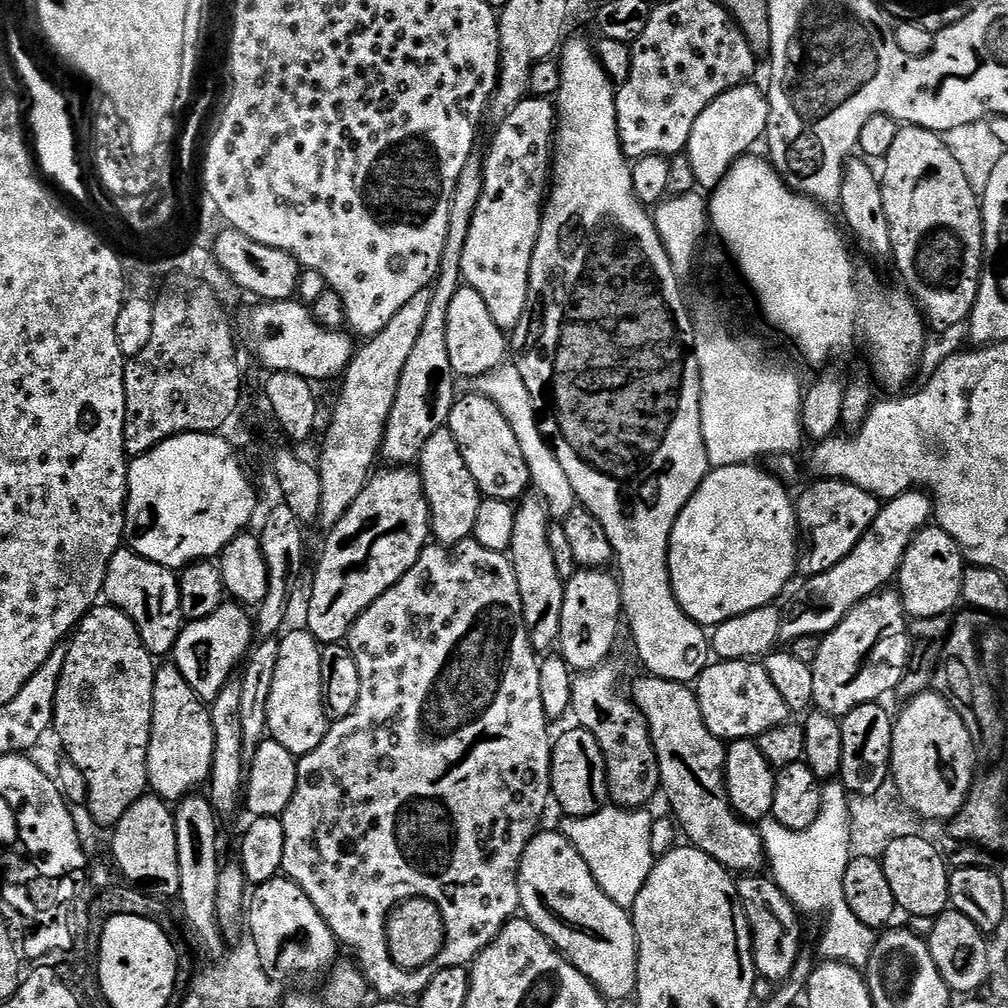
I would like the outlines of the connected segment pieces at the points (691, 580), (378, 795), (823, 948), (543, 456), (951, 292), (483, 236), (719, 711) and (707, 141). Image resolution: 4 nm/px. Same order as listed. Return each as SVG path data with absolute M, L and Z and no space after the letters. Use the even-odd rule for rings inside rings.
M755 463L735 464L734 466L722 466L721 468L712 468L704 481L698 486L696 493L686 502L686 506L678 514L674 522L674 530L670 534L668 543L668 573L672 579L672 589L676 595L676 601L682 606L684 613L691 618L695 624L711 630L717 624L726 622L730 618L738 618L738 614L746 614L750 610L765 608L767 604L779 601L780 591L788 584L791 576L797 575L796 571L796 549L798 547L798 533L796 530L796 514L794 511L794 500L783 483L777 477L773 476L771 471L764 472Z
M469 538L457 544L449 544L447 546L439 542L432 542L424 547L423 550L420 551L418 562L414 562L414 566L410 566L410 570L406 570L406 574L403 578L394 586L390 586L390 590L386 590L386 594L382 594L377 598L377 600L353 622L352 629L350 629L346 637L346 647L351 650L354 662L358 662L358 678L362 682L362 690L358 690L358 706L354 706L354 710L350 714L346 714L346 718L335 721L335 723L329 727L326 738L322 738L322 742L313 752L299 757L296 765L294 798L290 798L290 806L286 806L282 817L285 828L285 854L282 855L282 872L285 877L291 879L306 892L306 897L310 898L310 901L313 902L314 906L317 908L318 914L325 919L326 925L328 925L330 930L335 934L337 941L339 941L343 947L345 944L345 946L353 952L351 955L354 957L355 963L359 965L360 973L364 975L364 981L368 983L369 989L371 989L373 993L377 992L377 997L386 1000L405 998L404 996L416 998L419 997L420 993L426 990L430 978L434 978L434 974L438 974L438 970L463 968L471 965L472 961L476 959L476 955L484 950L497 934L502 931L505 924L521 911L520 891L518 890L520 859L526 850L526 846L531 842L532 837L536 835L538 829L541 827L540 819L544 816L544 807L550 804L550 797L552 795L552 745L554 743L554 736L553 733L548 733L550 721L546 710L542 706L540 660L538 659L537 653L532 650L532 643L528 641L528 631L524 625L524 615L522 614L522 598L518 590L518 578L514 574L514 566L512 565L511 559L509 559L505 553L486 550L486 546L482 546L475 538ZM416 897L428 899L441 911L442 922L444 923L444 944L431 964L422 966L421 969L408 971L399 968L399 966L391 960L391 956L388 953L385 924L388 921L389 913L397 904Z
M828 782L820 794L818 818L806 830L790 830L771 818L759 821L758 831L764 843L764 855L771 879L786 894L797 913L808 916L828 915L818 952L824 960L837 960L863 969L867 965L877 933L867 928L850 910L844 897L846 866L852 861L850 846L849 793L843 783Z
M505 362L490 370L486 374L475 377L475 395L490 398L498 410L510 422L514 430L514 438L518 438L518 446L522 446L522 454L526 458L526 466L532 475L530 484L538 493L541 500L548 505L548 514L553 521L563 522L566 514L578 506L574 486L570 486L570 478L566 478L566 470L558 462L558 458L552 454L552 445L544 439L540 433L538 414L532 408L530 390L526 390L526 382L522 382L522 374L518 374L515 363Z
M911 126L901 127L894 138L894 146L890 146L890 150L882 157L882 164L884 172L882 168L880 189L886 222L890 222L891 259L896 260L896 268L904 279L903 287L916 301L931 327L932 324L936 328L963 325L978 298L980 273L984 268L984 213L981 197L970 188L962 166L939 132Z
M525 98L521 104L514 106L514 110L510 110L508 117L495 129L496 137L488 148L488 154L483 157L484 185L462 249L461 277L467 287L482 294L482 302L486 302L490 318L494 318L494 322L506 334L516 331L528 305L530 266L540 233L540 220L544 217L546 189L550 184L554 159L555 131L555 103L548 98Z
M721 660L709 663L694 681L696 701L702 710L704 725L721 742L750 740L766 730L785 723L790 713L782 694L770 682L763 663L750 660Z
M745 82L726 90L714 98L714 102L710 102L702 114L698 114L698 122L694 122L694 130L690 130L686 157L695 183L701 189L716 188L720 179L732 169L733 162L749 155L755 149L752 147L765 139L768 130L768 97L763 87L755 88L754 85Z

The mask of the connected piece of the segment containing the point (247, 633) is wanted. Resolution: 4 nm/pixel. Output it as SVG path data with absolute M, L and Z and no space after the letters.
M225 602L218 610L214 610L214 614L185 623L181 627L174 649L174 663L182 678L190 682L190 686L205 702L218 698L222 686L233 679L235 672L232 671L241 667L242 661L253 647L254 620L243 611L245 609L239 603Z

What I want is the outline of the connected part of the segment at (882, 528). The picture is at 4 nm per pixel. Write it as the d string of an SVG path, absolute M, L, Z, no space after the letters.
M913 490L903 492L898 498L887 501L881 507L880 512L874 518L874 522L868 528L858 546L842 562L838 562L830 570L822 574L805 579L804 589L796 596L796 601L789 606L780 617L780 638L784 642L793 642L804 637L823 637L824 633L831 632L842 622L842 618L848 616L848 611L858 603L859 600L865 600L867 596L875 595L885 586L897 579L900 563L904 560L906 550L910 546L913 536L925 527L933 519L934 509L932 507L932 498L924 490Z

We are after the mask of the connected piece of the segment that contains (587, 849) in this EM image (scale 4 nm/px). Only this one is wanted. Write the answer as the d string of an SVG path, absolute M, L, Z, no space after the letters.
M605 806L589 816L574 816L563 821L564 837L578 854L582 854L606 898L629 910L638 894L642 894L642 886L646 886L646 878L652 873L654 857L650 850L650 830L653 819L653 813L644 808Z

